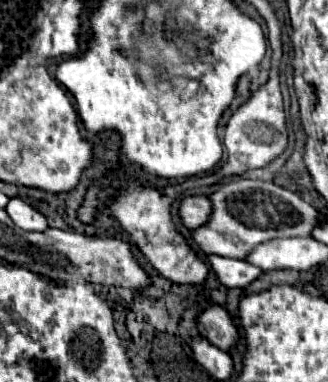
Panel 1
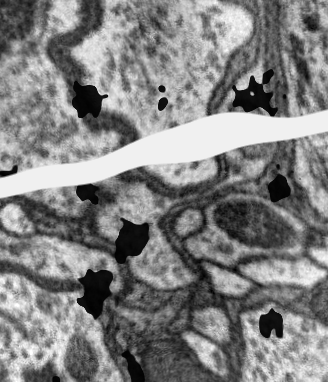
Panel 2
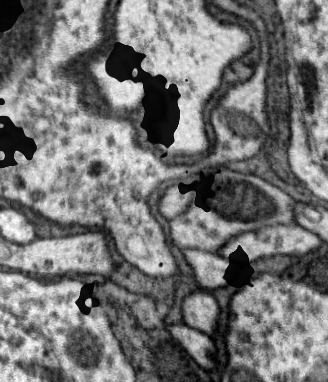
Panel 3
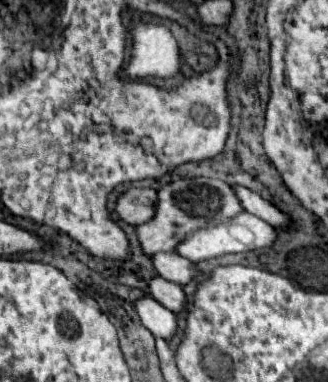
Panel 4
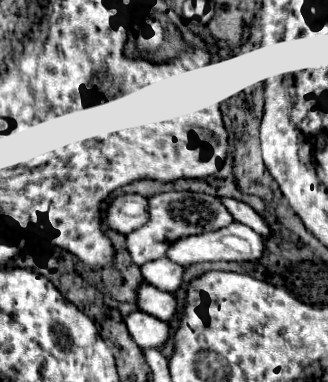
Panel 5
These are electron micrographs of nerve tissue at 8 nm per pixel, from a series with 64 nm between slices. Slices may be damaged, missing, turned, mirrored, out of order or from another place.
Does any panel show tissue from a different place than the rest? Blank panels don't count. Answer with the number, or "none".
none

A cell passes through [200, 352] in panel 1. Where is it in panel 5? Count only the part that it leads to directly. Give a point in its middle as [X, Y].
[149, 333]

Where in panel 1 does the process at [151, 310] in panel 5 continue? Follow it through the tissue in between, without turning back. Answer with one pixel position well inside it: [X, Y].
[214, 323]

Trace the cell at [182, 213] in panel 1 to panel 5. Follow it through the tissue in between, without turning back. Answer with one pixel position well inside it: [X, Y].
[127, 213]

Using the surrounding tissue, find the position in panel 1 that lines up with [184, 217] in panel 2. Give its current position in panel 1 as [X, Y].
[182, 204]

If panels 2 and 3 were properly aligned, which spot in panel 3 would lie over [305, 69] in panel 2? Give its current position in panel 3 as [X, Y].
[316, 89]

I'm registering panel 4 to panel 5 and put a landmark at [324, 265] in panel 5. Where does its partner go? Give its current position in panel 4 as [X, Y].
[322, 248]

